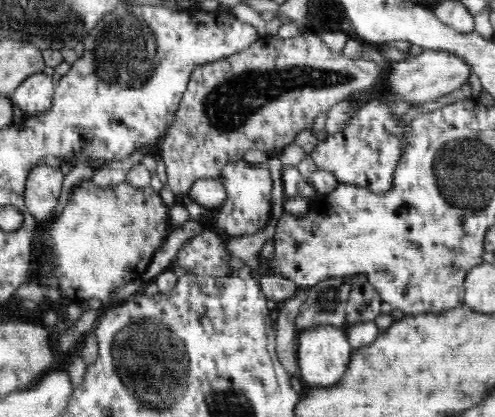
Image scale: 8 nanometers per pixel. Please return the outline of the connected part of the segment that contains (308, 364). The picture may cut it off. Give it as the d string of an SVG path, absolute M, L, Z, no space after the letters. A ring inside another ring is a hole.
M313 325L299 331L297 359L300 380L305 387L334 387L345 376L353 347L345 328L332 325Z

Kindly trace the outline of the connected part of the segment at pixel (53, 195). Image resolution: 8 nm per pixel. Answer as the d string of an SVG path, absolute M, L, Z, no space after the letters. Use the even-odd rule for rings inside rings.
M44 165L35 168L28 176L24 189L24 200L28 212L39 222L46 222L52 217L58 206L58 197L64 180L57 165Z

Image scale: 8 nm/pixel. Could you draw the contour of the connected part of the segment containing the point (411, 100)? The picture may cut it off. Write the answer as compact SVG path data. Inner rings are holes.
M424 49L420 55L395 62L392 66L390 79L387 80L387 83L381 85L381 88L375 91L374 95L379 95L380 90L396 92L398 89L399 96L404 98L404 102L408 102L410 106L412 104L422 105L425 102L434 102L442 96L447 97L450 92L454 92L466 82L470 73L470 63L464 57L459 56L458 53L448 51L448 49Z

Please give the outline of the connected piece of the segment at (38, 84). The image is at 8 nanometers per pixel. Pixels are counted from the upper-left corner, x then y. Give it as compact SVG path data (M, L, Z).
M43 72L28 76L14 90L11 96L12 103L20 113L49 112L53 104L55 85L52 76Z

